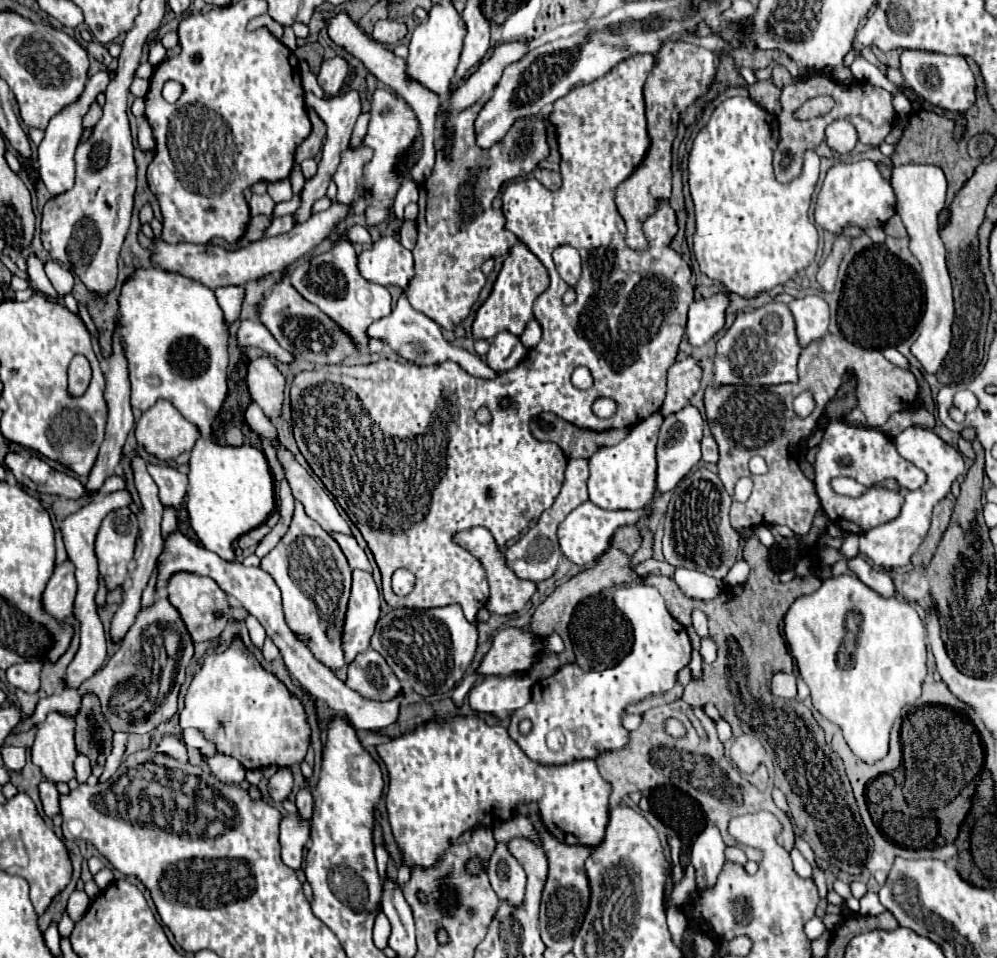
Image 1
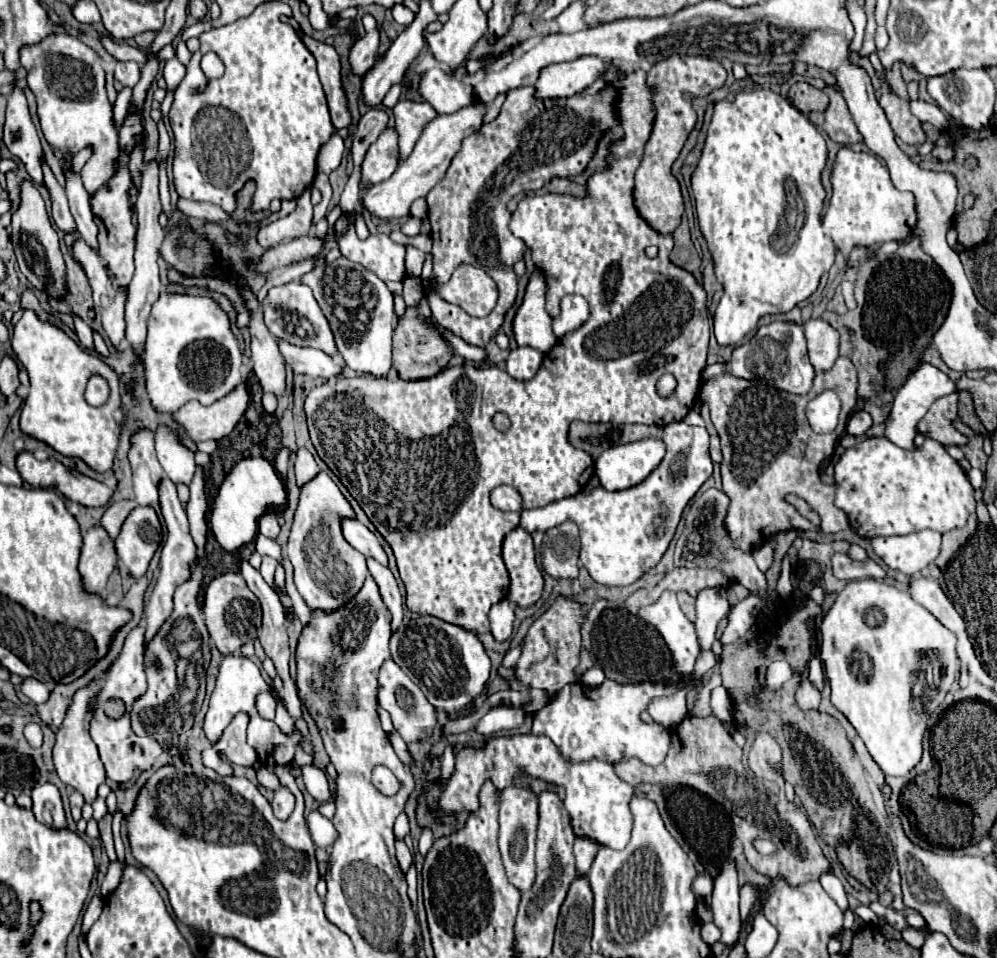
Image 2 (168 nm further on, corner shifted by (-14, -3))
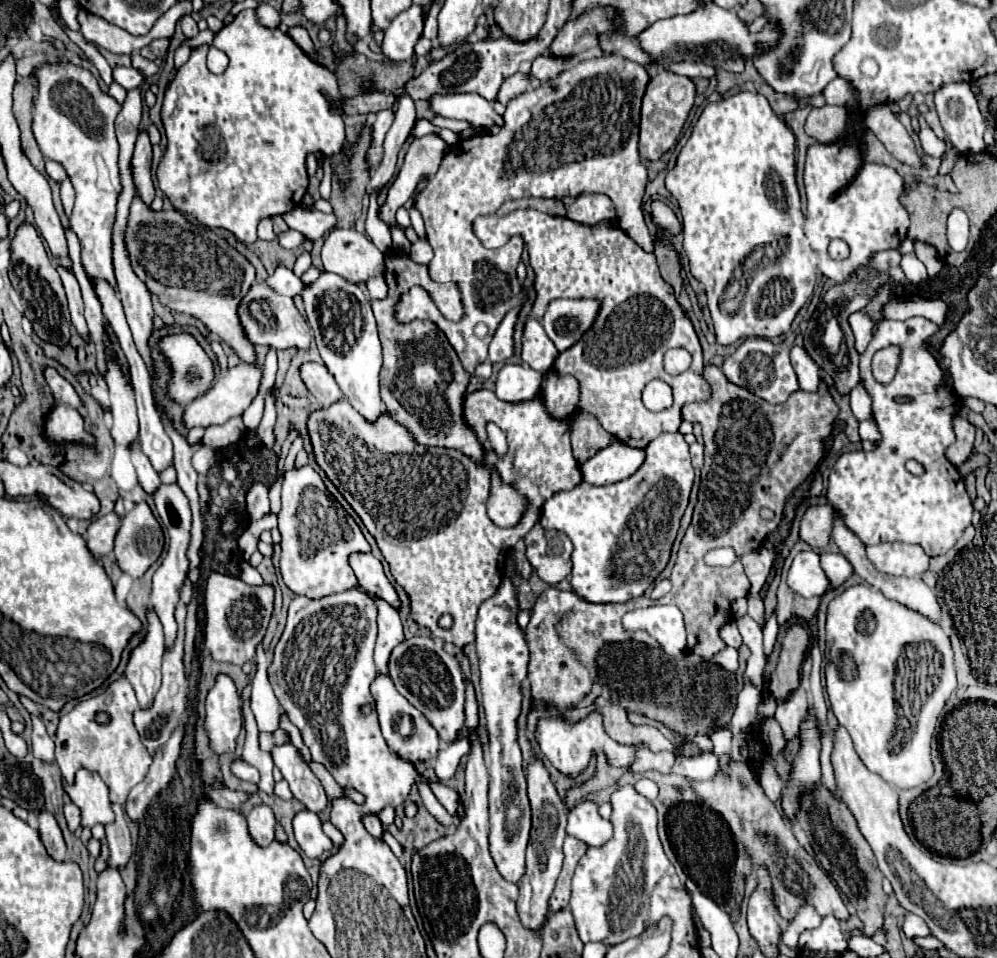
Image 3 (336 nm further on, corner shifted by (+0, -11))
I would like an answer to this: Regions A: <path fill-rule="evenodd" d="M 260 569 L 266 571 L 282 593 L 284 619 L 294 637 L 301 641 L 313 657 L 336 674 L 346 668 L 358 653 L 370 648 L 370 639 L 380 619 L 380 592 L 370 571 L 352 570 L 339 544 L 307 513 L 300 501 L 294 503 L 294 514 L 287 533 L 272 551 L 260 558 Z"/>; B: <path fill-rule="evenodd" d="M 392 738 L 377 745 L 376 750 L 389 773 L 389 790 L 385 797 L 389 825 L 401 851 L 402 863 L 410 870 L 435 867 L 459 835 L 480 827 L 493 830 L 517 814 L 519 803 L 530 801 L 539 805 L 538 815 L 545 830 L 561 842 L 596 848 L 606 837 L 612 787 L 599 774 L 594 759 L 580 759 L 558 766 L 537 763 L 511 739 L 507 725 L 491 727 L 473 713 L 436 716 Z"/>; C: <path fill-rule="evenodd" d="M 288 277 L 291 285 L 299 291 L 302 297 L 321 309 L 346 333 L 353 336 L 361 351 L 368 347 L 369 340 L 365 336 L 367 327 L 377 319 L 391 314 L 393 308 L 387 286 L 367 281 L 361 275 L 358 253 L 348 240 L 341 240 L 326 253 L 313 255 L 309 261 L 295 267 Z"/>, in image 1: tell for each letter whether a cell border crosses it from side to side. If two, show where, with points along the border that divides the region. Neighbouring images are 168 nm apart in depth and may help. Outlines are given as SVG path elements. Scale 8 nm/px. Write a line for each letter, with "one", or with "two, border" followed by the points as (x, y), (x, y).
A: two, border (352, 570), (351, 586), (341, 639), (346, 662)
B: one
C: one

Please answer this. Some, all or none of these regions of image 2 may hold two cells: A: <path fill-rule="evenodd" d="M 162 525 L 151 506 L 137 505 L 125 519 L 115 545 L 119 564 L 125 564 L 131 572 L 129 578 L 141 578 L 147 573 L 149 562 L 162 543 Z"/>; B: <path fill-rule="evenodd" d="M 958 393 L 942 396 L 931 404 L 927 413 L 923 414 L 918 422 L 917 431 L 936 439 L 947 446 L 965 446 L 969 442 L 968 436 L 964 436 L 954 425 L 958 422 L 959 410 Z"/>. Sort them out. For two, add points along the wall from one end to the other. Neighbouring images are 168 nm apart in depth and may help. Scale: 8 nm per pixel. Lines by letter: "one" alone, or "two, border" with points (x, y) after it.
A: one
B: one

